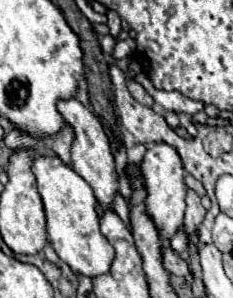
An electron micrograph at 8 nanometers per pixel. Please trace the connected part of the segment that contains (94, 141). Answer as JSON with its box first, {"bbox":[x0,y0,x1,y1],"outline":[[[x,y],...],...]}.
{"bbox":[57,98,119,212],"outline":[[[71,98],[71,100],[61,100],[57,104],[59,112],[63,114],[63,118],[67,120],[67,124],[71,124],[75,128],[75,142],[73,142],[73,170],[77,174],[81,174],[91,186],[93,192],[97,196],[99,208],[105,212],[109,208],[113,208],[113,198],[119,190],[119,180],[117,180],[117,170],[115,170],[115,156],[111,150],[111,142],[99,122],[99,118],[85,108],[79,100]]]}

